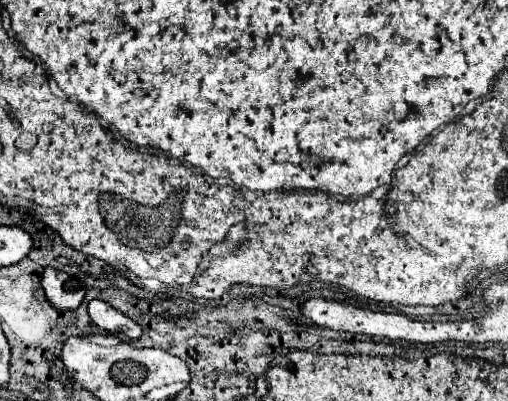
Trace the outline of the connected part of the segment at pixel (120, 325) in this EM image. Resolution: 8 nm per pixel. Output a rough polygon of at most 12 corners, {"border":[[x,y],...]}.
{"border":[[102,300],[88,304],[96,326],[138,340],[142,328]]}

